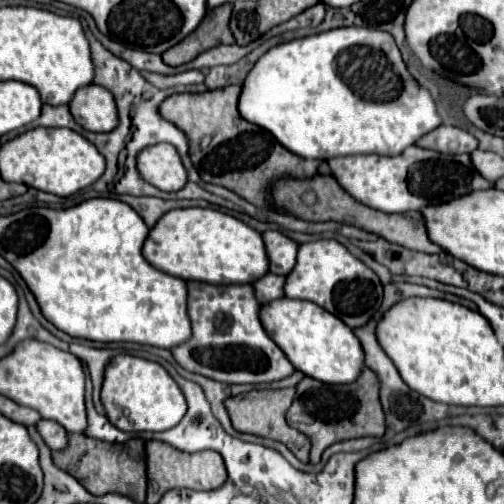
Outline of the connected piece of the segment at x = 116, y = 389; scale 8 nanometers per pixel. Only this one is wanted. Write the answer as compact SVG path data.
M120 354L120 356L116 356L116 360L112 360L112 364L108 364L108 376L104 376L104 388L102 388L102 404L106 408L108 420L124 432L170 430L184 418L184 414L188 410L186 398L184 398L182 390L178 388L176 380L158 362L150 362L150 360L144 360L138 356L130 356L130 354Z

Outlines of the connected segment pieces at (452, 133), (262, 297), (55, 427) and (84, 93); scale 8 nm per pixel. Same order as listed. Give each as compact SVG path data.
M440 126L428 132L428 136L424 136L424 140L420 140L420 144L416 146L448 154L464 154L464 152L470 154L478 148L478 140L466 130L460 130L456 126Z
M268 274L262 280L256 280L254 292L260 304L268 304L278 298L284 298L284 280L286 280L284 276L276 276L276 274Z
M40 420L36 426L44 442L48 444L50 450L64 450L68 446L68 432L54 420Z
M90 84L72 98L70 112L74 120L90 132L112 132L118 126L118 108L112 92Z

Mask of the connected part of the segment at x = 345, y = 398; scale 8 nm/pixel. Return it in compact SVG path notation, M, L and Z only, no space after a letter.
M364 368L360 378L348 386L328 386L314 378L304 378L296 386L296 400L290 406L286 420L292 428L304 432L312 440L312 464L318 464L322 452L336 442L364 436L382 438L386 432L386 416L380 406L380 380L370 368Z

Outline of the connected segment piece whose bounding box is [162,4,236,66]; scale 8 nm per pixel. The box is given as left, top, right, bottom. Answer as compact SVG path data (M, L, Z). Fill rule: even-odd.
M224 4L208 10L202 24L190 36L186 36L180 44L164 52L162 60L168 66L180 66L194 60L198 54L210 48L216 48L218 44L234 44L236 40L228 28L230 12L232 12L232 4Z

